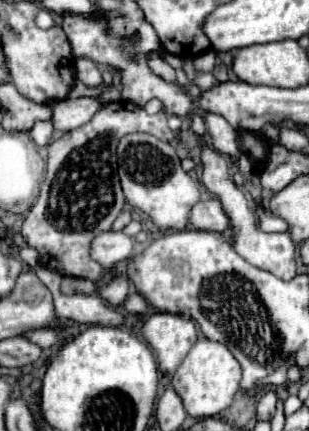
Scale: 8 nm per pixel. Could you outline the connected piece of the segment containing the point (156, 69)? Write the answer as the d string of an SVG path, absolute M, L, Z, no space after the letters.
M151 55L149 57L149 67L153 69L153 73L157 73L159 77L163 77L165 81L175 81L175 71L165 63L165 59L163 57L159 57L159 55Z

